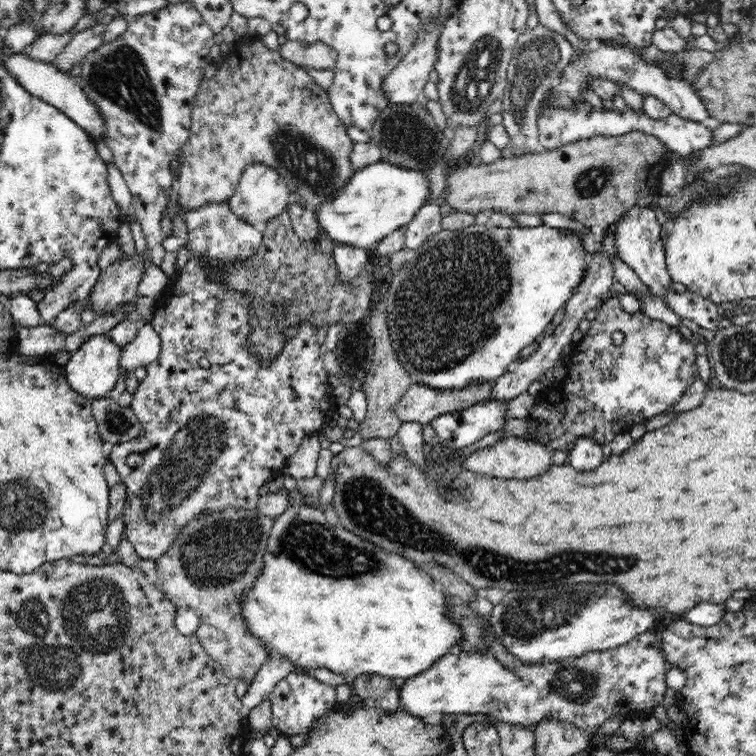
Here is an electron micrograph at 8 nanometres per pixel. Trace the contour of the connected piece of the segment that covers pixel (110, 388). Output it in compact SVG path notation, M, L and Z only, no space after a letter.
M107 333L90 336L62 368L66 382L76 393L90 400L115 395L121 387L121 365L119 364L121 353L120 345L114 343Z

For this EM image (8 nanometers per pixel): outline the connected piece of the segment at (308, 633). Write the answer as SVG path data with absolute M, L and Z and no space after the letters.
M290 505L282 514L275 517L267 542L267 551L263 556L262 570L256 577L253 586L242 591L239 600L241 600L241 612L243 612L243 621L247 630L259 640L260 644L267 648L270 658L287 658L293 662L294 668L301 666L302 668L309 668L310 671L316 670L316 668L326 668L344 675L348 684L351 684L356 676L364 673L382 675L399 682L412 678L430 668L431 664L435 663L441 656L456 651L456 646L459 646L462 638L460 628L456 628L456 625L452 624L451 620L446 620L447 616L444 616L448 604L446 592L444 590L443 592L436 592L434 582L426 572L418 570L410 560L404 560L398 554L384 552L374 542L356 536L341 525L328 524L324 511L320 512L320 510L316 510L316 507L306 505Z

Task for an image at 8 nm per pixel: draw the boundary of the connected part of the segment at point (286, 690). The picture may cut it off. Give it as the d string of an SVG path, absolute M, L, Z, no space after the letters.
M290 672L272 691L273 728L281 731L284 736L308 734L313 727L326 717L338 705L334 685L324 684L310 674Z

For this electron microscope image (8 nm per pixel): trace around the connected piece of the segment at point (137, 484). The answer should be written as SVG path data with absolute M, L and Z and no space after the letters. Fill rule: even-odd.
M227 201L212 202L202 206L202 208L192 208L192 210L183 210L179 204L176 204L176 207L176 216L181 216L187 223L185 237L187 248L190 251L190 259L181 271L178 272L178 275L172 278L167 293L158 299L153 319L150 322L158 336L160 336L161 354L155 362L146 367L146 377L138 383L129 405L138 417L142 430L135 439L114 445L108 456L112 464L117 468L121 478L120 481L124 483L126 489L126 504L121 514L121 517L124 519L123 532L139 558L146 560L160 558L174 544L174 540L178 540L180 530L194 516L199 516L204 512L209 512L209 514L212 514L212 512L224 512L226 508L246 508L248 510L255 508L261 498L258 489L263 484L271 481L274 476L280 474L287 462L287 458L290 458L290 455L297 451L302 441L314 434L318 434L324 428L324 424L329 423L330 418L336 412L335 398L331 394L331 387L327 380L328 375L324 368L322 357L320 357L320 345L316 341L317 328L312 326L312 323L308 323L308 321L300 323L299 327L286 327L282 354L278 354L272 360L270 366L266 366L266 368L265 366L260 366L259 358L251 353L246 344L246 338L250 334L250 302L245 299L244 294L229 288L219 278L213 278L206 271L207 267L216 269L223 265L234 265L250 259L262 245L262 230L257 230L250 224L240 221L240 218L231 211ZM132 452L137 452L143 458L140 466L135 468L130 467L126 463L128 454L132 454Z

